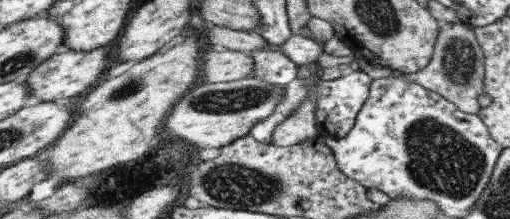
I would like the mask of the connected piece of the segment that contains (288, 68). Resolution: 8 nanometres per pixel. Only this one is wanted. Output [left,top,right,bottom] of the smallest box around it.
[249,50,298,88]

